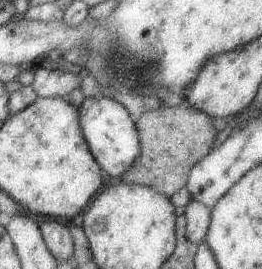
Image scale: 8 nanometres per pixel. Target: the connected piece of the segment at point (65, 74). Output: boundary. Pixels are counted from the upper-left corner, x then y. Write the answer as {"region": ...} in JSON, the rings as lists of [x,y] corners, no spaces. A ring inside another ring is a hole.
{"region":[[[36,63],[33,67],[33,82],[30,85],[37,97],[67,98],[80,82],[81,78],[77,74],[61,68],[42,68]]]}

